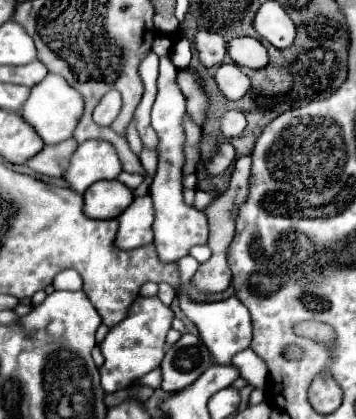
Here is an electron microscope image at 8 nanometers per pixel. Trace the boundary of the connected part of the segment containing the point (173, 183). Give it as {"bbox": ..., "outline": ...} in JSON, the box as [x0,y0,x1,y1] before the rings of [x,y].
{"bbox":[149,55,207,263],"outline":[[[169,55],[161,57],[159,63],[159,79],[157,79],[157,99],[151,111],[151,127],[159,135],[159,167],[157,175],[153,179],[153,185],[149,189],[153,209],[155,209],[155,221],[153,221],[153,233],[155,233],[155,249],[161,263],[171,263],[181,259],[189,253],[193,245],[205,245],[207,243],[207,219],[201,211],[187,205],[183,201],[183,183],[181,183],[181,167],[183,167],[183,115],[185,115],[185,97],[181,89],[175,83],[177,69],[171,63]]]}

